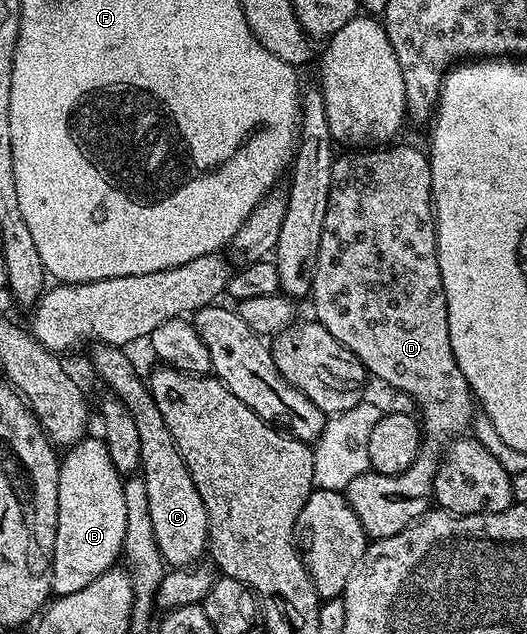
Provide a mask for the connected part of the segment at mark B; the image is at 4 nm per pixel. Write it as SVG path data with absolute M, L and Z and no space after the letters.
M86 437L73 444L60 456L59 509L57 510L57 532L53 546L53 589L52 594L70 595L79 593L91 581L98 579L114 566L123 555L125 530L127 529L127 501L123 476L115 469L107 453L104 438Z

